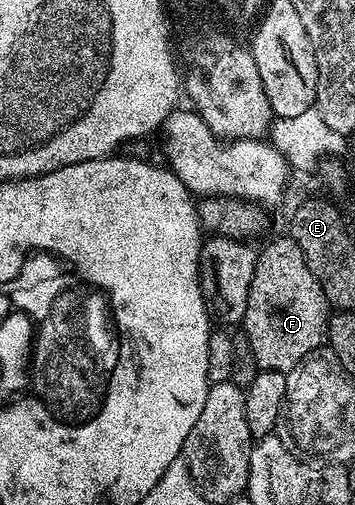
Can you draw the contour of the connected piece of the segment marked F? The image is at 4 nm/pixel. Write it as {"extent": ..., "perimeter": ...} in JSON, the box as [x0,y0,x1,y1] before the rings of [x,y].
{"extent":[242,237,329,373],"perimeter":[[[283,237],[266,244],[264,251],[262,247],[256,257],[242,324],[257,368],[287,373],[291,367],[298,365],[298,361],[321,350],[328,338],[329,314],[326,294],[307,268],[306,260],[295,241]]]}

